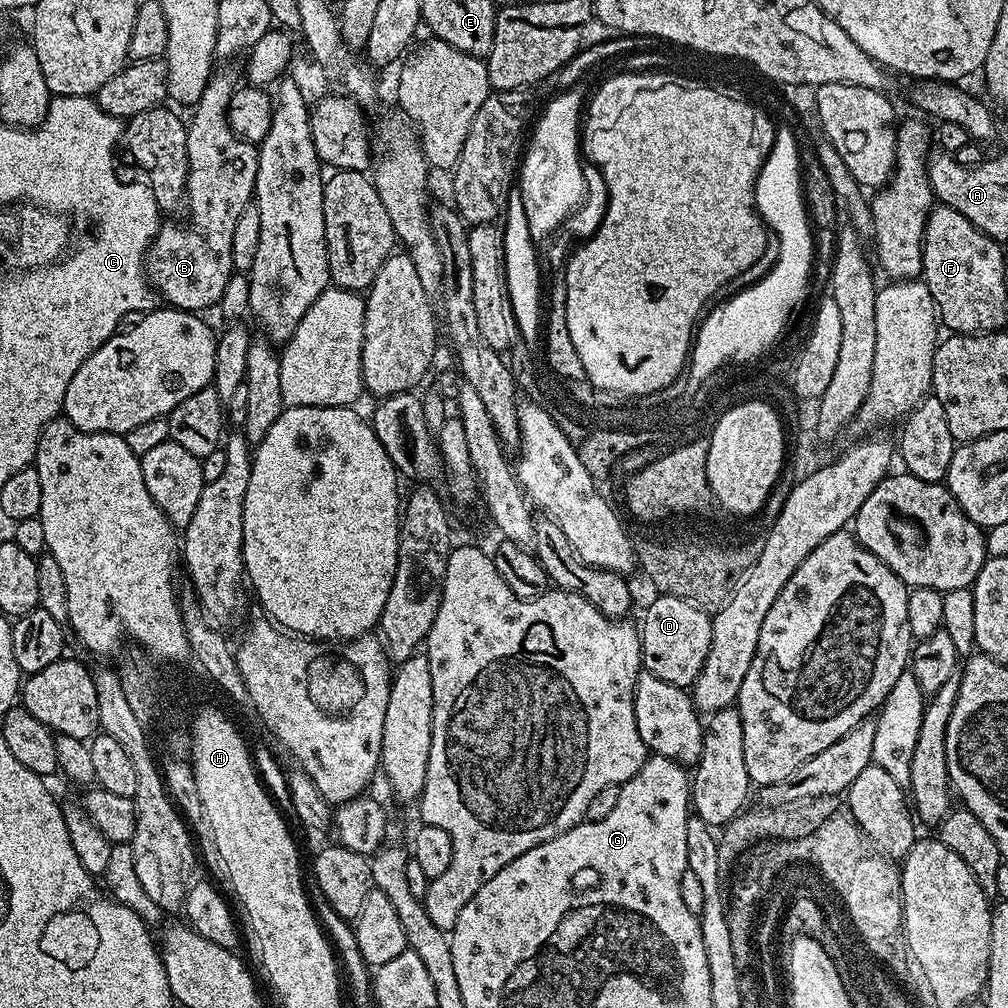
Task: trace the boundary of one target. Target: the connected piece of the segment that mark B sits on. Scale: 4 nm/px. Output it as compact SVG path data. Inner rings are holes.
M217 71L208 80L206 90L202 90L200 103L195 105L192 121L187 121L188 129L188 190L186 209L188 225L161 223L160 231L152 240L146 257L146 275L153 288L169 305L183 308L185 312L199 313L200 308L219 305L226 282L230 281L234 269L230 258L230 245L234 238L234 226L242 210L253 199L258 174L258 152L247 140L241 140L228 124L228 103L235 94L238 81L228 72Z

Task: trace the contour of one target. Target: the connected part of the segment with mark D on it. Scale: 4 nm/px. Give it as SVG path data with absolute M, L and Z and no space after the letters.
M663 594L655 597L644 612L644 621L639 621L640 663L643 671L662 678L685 690L702 674L706 656L710 654L712 637L712 616L704 609L686 602L686 598L674 598Z

